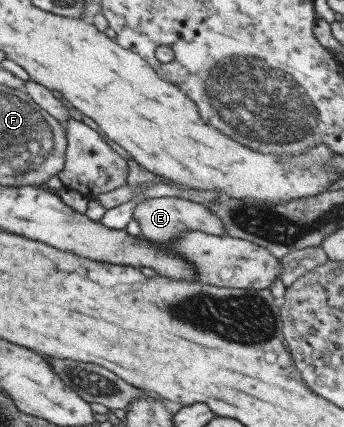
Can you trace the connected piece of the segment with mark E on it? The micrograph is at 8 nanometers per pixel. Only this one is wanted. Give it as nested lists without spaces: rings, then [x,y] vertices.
[[[162,196],[160,198],[142,200],[142,202],[138,202],[134,206],[131,218],[138,224],[139,235],[144,239],[152,240],[152,242],[174,242],[182,232],[188,232],[188,230],[196,230],[218,236],[225,234],[222,221],[212,214],[212,211],[208,211],[208,208],[200,203],[183,198]]]

